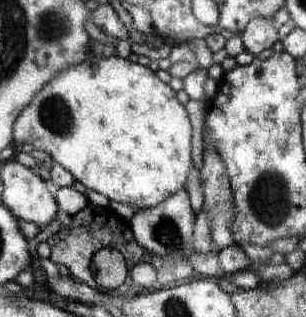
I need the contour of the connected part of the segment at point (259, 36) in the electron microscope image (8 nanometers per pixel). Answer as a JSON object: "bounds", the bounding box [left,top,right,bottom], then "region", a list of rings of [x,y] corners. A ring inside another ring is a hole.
{"bounds":[241,18,277,57],"region":[[[263,18],[251,19],[241,33],[244,51],[263,57],[277,48],[277,24]]]}

